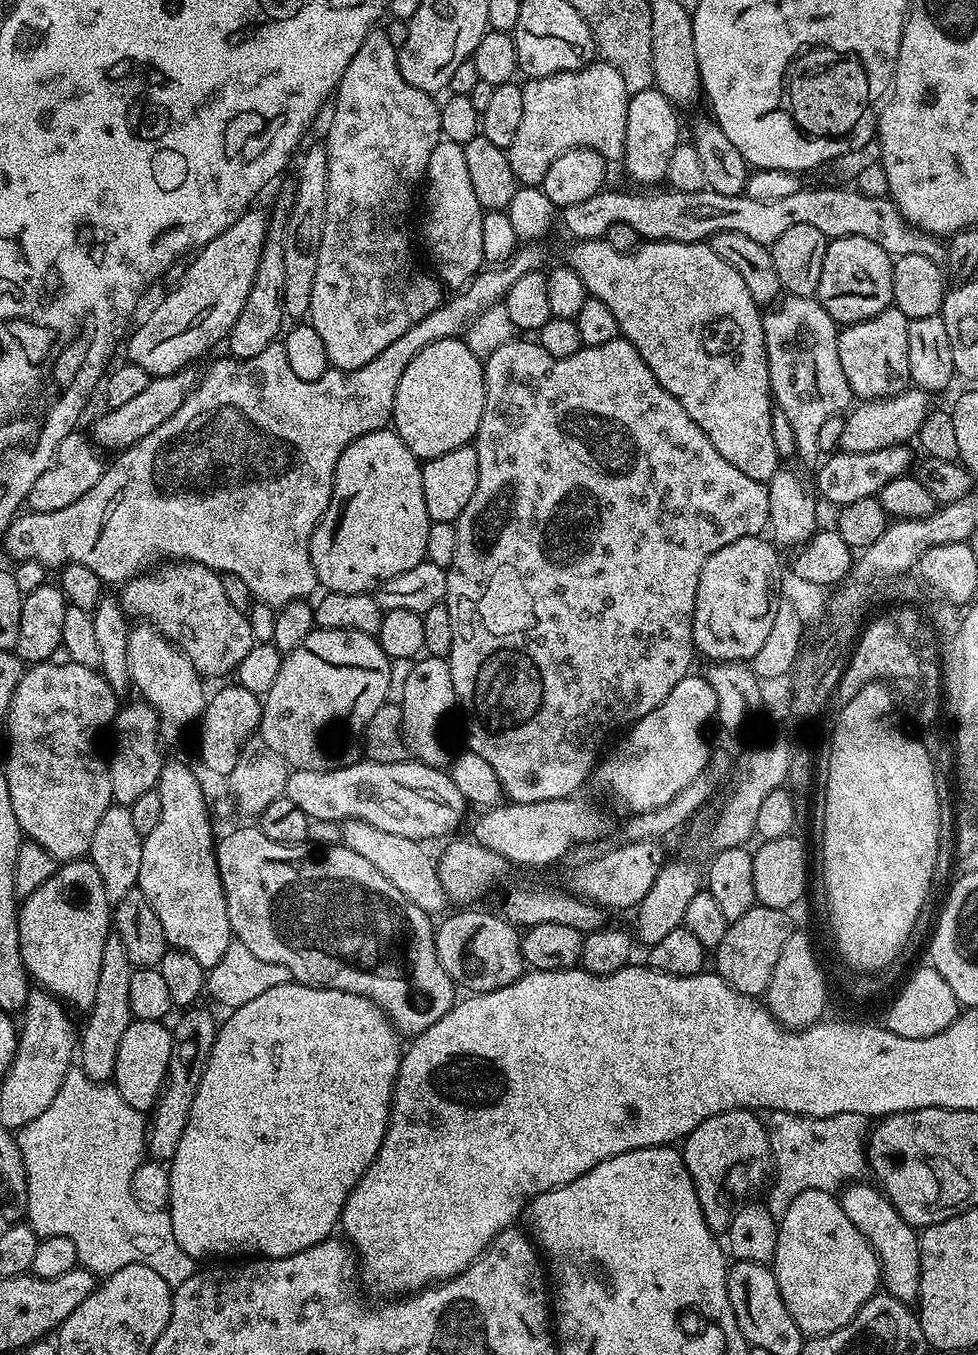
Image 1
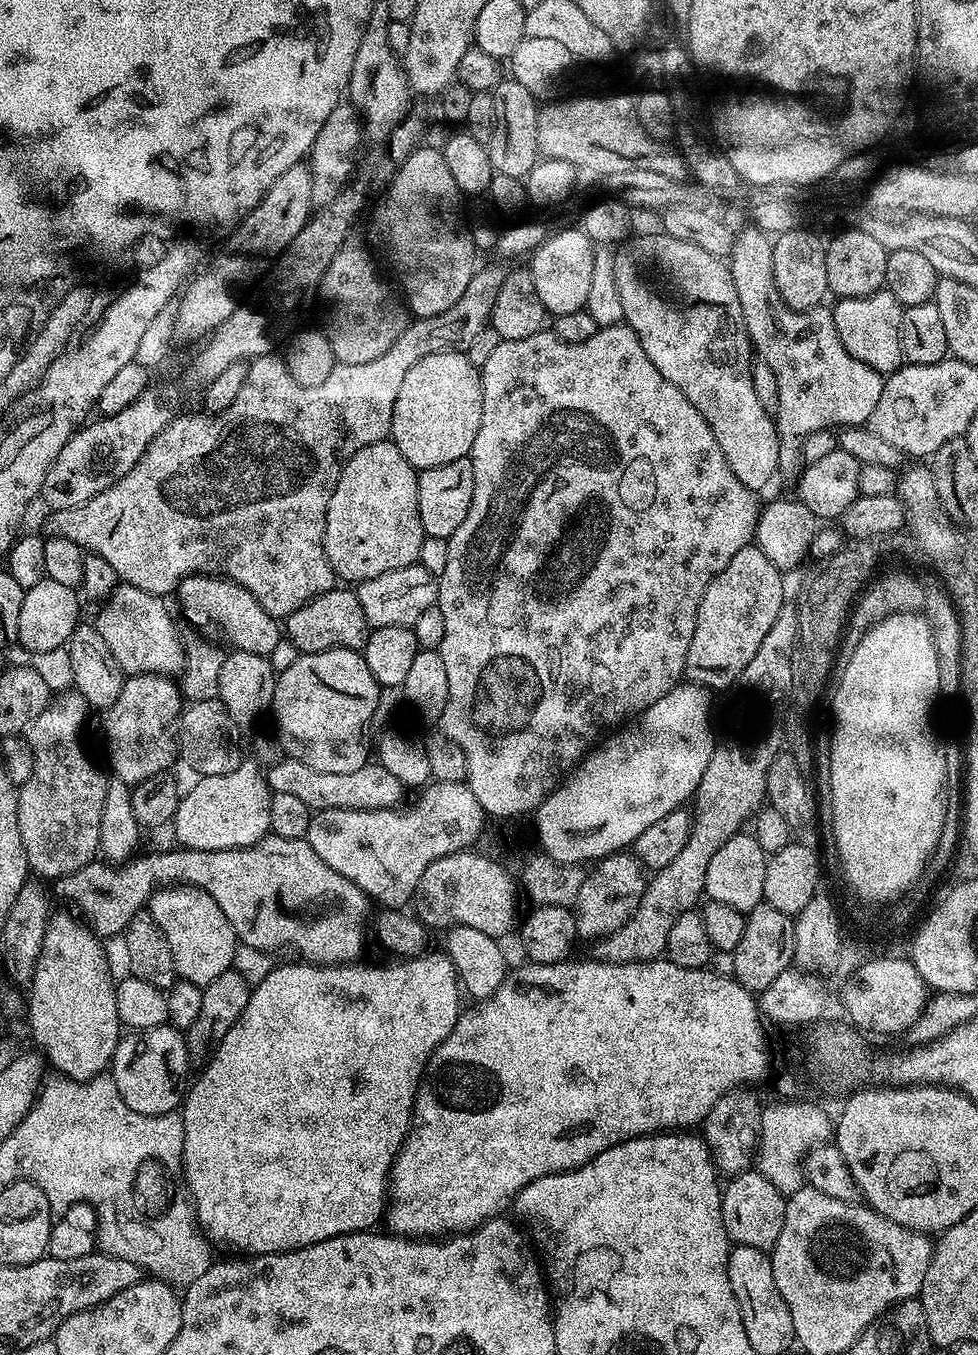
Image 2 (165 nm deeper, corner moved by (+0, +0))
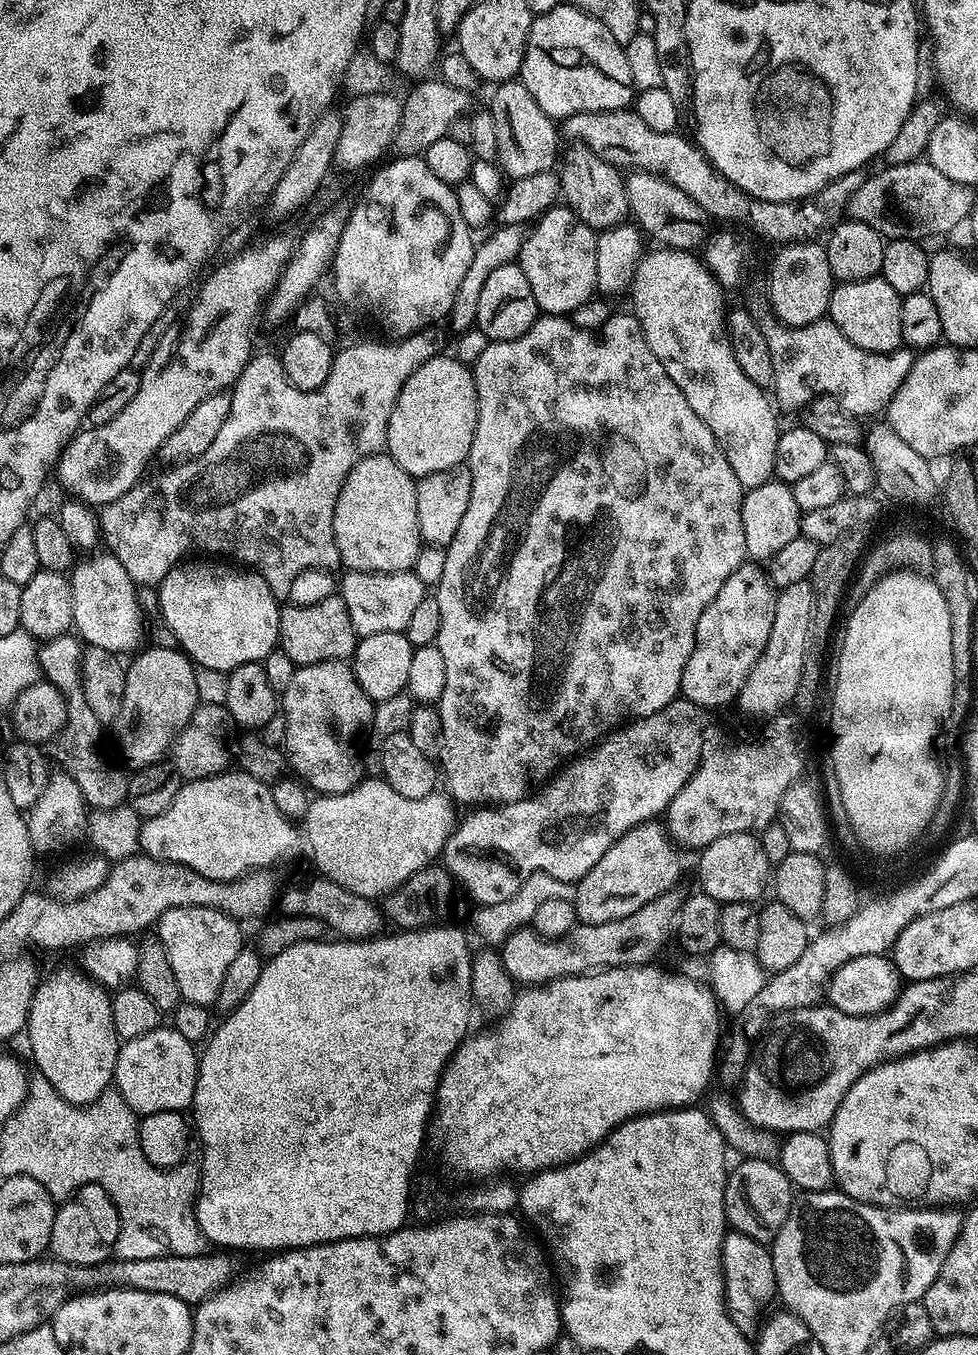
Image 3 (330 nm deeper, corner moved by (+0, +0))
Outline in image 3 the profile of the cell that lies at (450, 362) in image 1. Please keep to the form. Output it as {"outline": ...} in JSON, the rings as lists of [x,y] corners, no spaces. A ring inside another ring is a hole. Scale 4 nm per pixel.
{"outline":[[[441,354],[430,358],[422,366],[418,366],[418,370],[414,370],[414,374],[410,374],[410,378],[402,386],[402,390],[398,394],[398,402],[394,402],[394,410],[390,414],[390,422],[388,423],[388,442],[386,445],[387,455],[394,458],[394,462],[398,462],[398,466],[402,466],[402,470],[406,470],[406,474],[410,474],[413,478],[419,478],[426,474],[435,474],[438,470],[450,470],[450,466],[458,466],[467,461],[470,454],[470,446],[474,442],[474,430],[478,422],[478,398],[476,397],[476,383],[472,377],[472,369],[469,365],[462,363],[452,354]]]}

